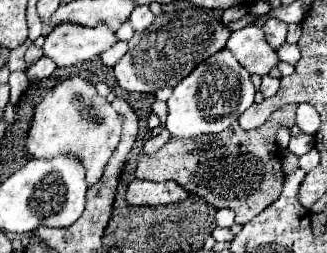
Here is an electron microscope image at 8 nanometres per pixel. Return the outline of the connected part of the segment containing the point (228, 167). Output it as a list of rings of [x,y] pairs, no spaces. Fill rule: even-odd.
[[[283,106],[275,110],[271,118],[255,128],[243,130],[233,122],[221,134],[205,134],[193,138],[171,138],[163,148],[151,156],[141,156],[135,176],[139,180],[175,180],[187,192],[201,196],[217,208],[235,210],[237,224],[247,224],[269,204],[273,204],[283,190],[283,170],[281,170],[281,150],[275,142],[275,132],[279,128],[295,126],[297,106]]]

